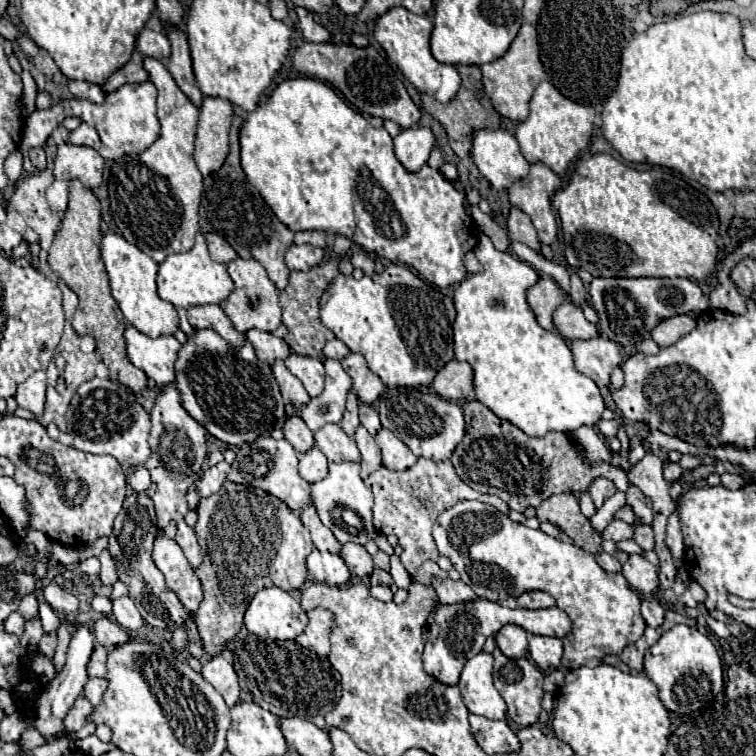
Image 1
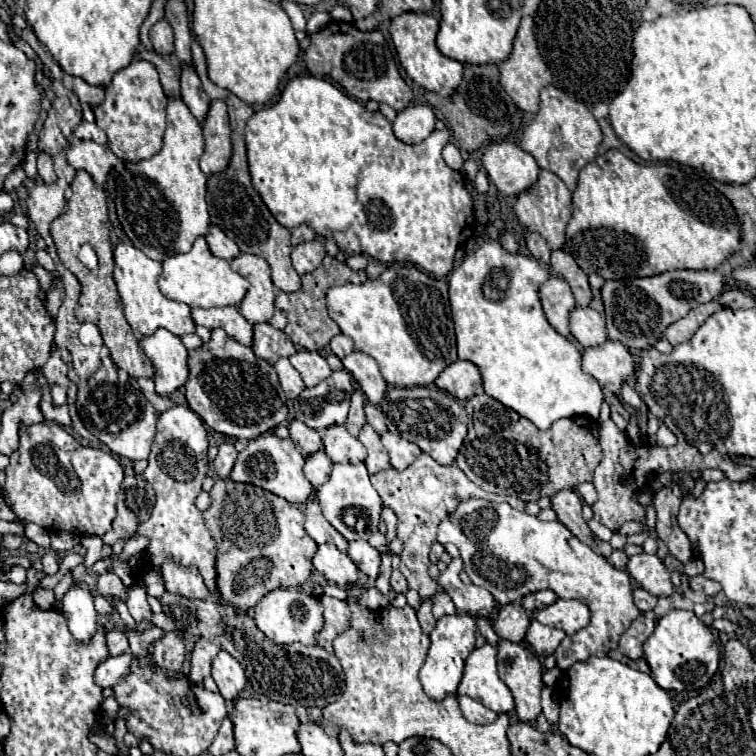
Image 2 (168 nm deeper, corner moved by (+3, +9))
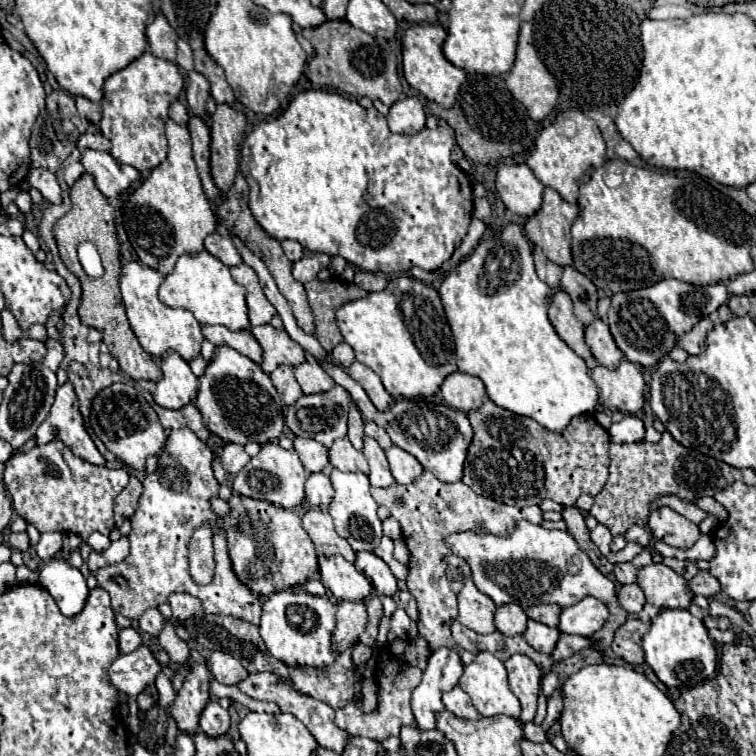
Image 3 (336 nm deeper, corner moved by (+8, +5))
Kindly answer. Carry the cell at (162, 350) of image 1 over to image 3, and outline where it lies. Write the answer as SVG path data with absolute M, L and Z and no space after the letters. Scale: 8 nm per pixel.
M167 351L167 355L157 361L163 371L163 379L157 383L153 393L155 403L167 409L181 409L191 403L197 389L197 377L193 375L189 363L175 351Z

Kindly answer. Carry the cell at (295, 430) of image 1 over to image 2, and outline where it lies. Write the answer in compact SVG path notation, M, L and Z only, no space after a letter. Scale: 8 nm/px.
M294 419L294 421L290 423L290 437L292 437L294 445L300 449L300 453L302 453L304 457L314 455L316 451L322 449L322 437L320 437L320 433L318 433L316 429L306 427L306 425L304 425L302 421L298 421L298 419Z

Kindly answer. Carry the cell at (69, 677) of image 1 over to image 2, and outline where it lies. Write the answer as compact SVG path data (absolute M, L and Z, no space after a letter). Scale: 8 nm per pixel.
M84 581L72 583L72 587L62 597L62 613L68 619L68 627L78 641L88 641L96 629L96 609L94 595Z

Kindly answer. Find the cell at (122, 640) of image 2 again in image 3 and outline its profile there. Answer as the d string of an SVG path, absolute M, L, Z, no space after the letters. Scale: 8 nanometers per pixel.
M133 627L121 629L117 641L119 641L119 653L131 653L141 645L141 637Z

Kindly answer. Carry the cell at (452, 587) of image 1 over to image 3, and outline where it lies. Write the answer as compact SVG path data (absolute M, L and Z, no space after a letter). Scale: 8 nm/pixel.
M467 581L465 587L457 593L457 613L459 613L459 623L465 627L477 631L477 633L493 633L493 613L495 613L495 603L477 591L477 587Z

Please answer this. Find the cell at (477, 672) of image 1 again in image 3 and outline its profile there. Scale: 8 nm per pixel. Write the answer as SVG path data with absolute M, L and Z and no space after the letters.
M483 651L473 663L465 665L459 687L471 697L473 707L483 717L493 717L499 713L515 719L519 717L519 699L509 691L503 661L499 661L493 653Z

